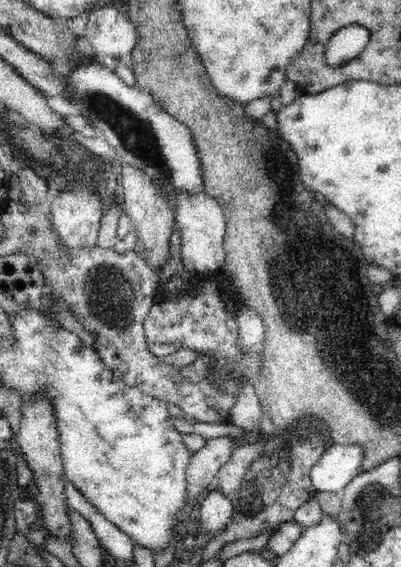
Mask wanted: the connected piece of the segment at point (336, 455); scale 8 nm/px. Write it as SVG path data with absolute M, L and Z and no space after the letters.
M362 443L330 444L309 474L315 490L341 493L360 473L366 452Z

